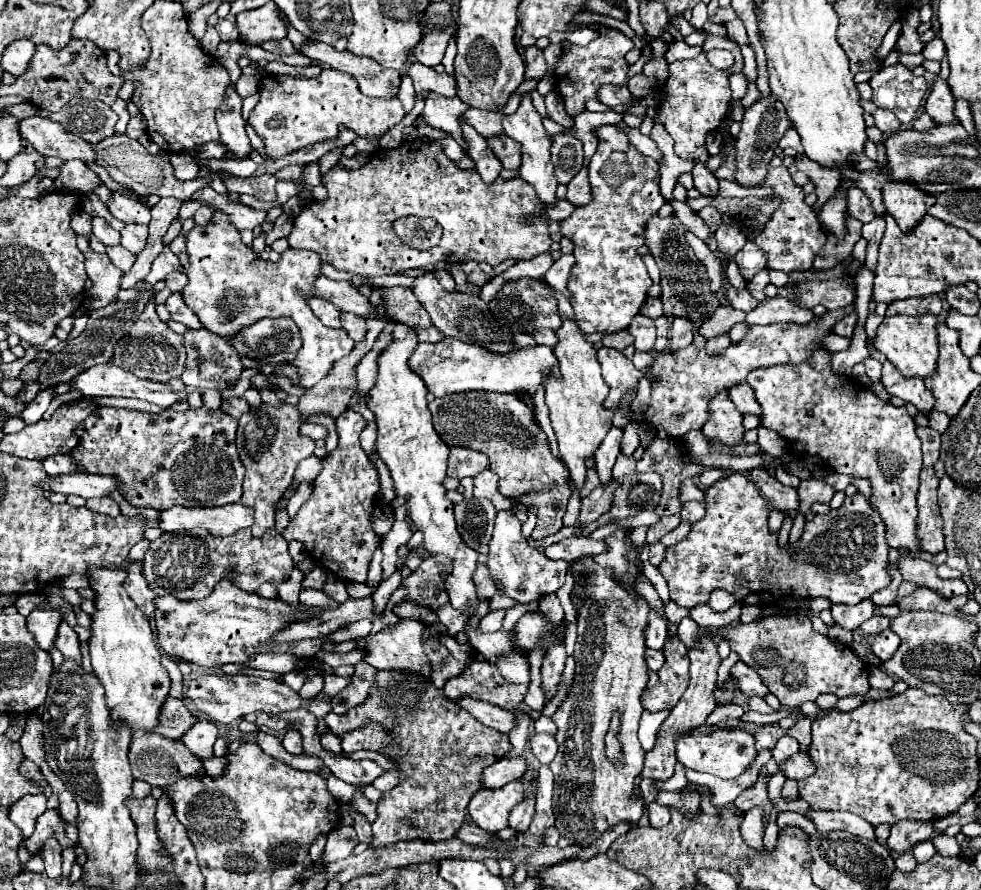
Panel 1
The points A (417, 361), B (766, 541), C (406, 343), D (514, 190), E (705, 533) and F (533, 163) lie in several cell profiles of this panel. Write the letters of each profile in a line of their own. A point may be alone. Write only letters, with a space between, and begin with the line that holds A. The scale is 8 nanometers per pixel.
A
B E
C
D
F

